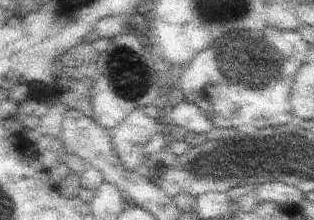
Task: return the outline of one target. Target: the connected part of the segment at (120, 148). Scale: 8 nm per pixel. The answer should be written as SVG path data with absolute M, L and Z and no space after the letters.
M141 111L129 113L129 117L119 123L117 129L109 131L113 147L125 169L137 171L145 163L147 155L143 155L143 147L157 131L161 131L161 119Z

